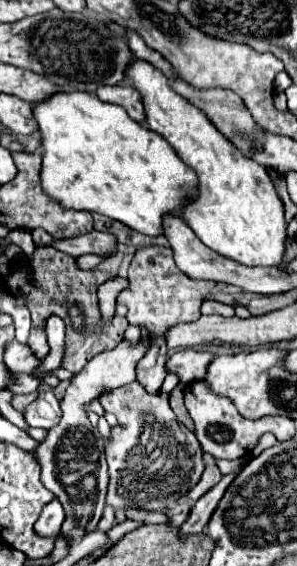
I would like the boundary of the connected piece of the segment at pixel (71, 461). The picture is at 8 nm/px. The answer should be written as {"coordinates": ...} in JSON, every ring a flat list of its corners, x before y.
{"coordinates":[[140,336,138,342,122,340,114,350,102,352,94,356,86,368,82,368,70,382,64,398,60,400,62,418,58,426,50,428,46,438,38,444,36,450,32,450,32,456,42,468,42,484,62,502,66,520,62,526,62,532,66,536,74,536,74,540,80,540,84,534,94,532,96,524,100,522,104,502,106,502,106,486,108,486,108,466,104,456,104,440,100,434,96,434,94,426,88,420,86,406,100,398,104,390,114,390,118,386,130,384,136,380,136,366,146,356,146,352,152,346,152,336]]}

